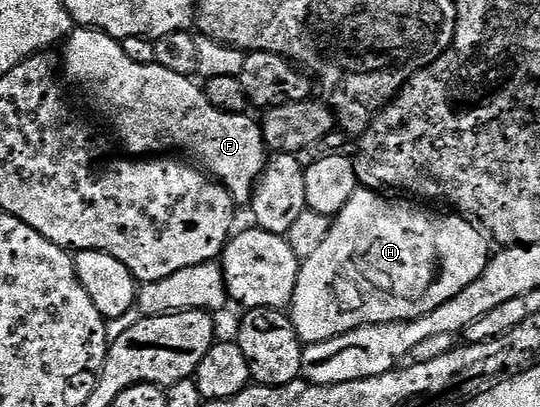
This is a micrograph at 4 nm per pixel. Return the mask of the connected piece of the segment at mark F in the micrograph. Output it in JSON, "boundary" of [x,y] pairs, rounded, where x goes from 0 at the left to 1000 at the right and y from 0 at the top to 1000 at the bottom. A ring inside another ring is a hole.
{"boundary":[[[167,69],[133,71],[130,81],[122,86],[120,106],[122,103],[124,115],[120,115],[117,123],[117,162],[113,152],[113,172],[120,184],[122,199],[126,204],[131,199],[139,211],[148,211],[148,216],[154,219],[165,238],[169,238],[170,256],[176,258],[178,265],[183,268],[202,297],[206,297],[206,310],[209,317],[213,317],[215,334],[228,346],[228,359],[231,366],[235,366],[230,371],[233,371],[237,381],[294,383],[304,373],[331,373],[324,369],[341,369],[343,376],[356,378],[356,383],[363,388],[359,396],[367,400],[367,405],[374,410],[374,415],[381,420],[389,435],[400,440],[406,455],[413,457],[415,464],[428,477],[437,499],[456,499],[459,489],[463,489],[472,462],[472,450],[478,447],[480,432],[485,425],[491,405],[491,386],[487,388],[487,378],[491,381],[487,332],[483,327],[481,302],[474,297],[474,292],[470,300],[469,292],[457,290],[459,283],[456,278],[426,280],[415,270],[394,265],[394,256],[387,256],[383,233],[376,229],[374,219],[370,219],[367,209],[359,211],[359,206],[354,204],[356,194],[344,182],[313,177],[313,167],[298,167],[296,162],[289,162],[285,157],[254,157],[246,147],[239,147],[239,138],[231,138],[231,128],[228,125],[226,101],[222,101],[219,93],[204,93],[200,84],[191,81],[187,74],[172,74]]]}

